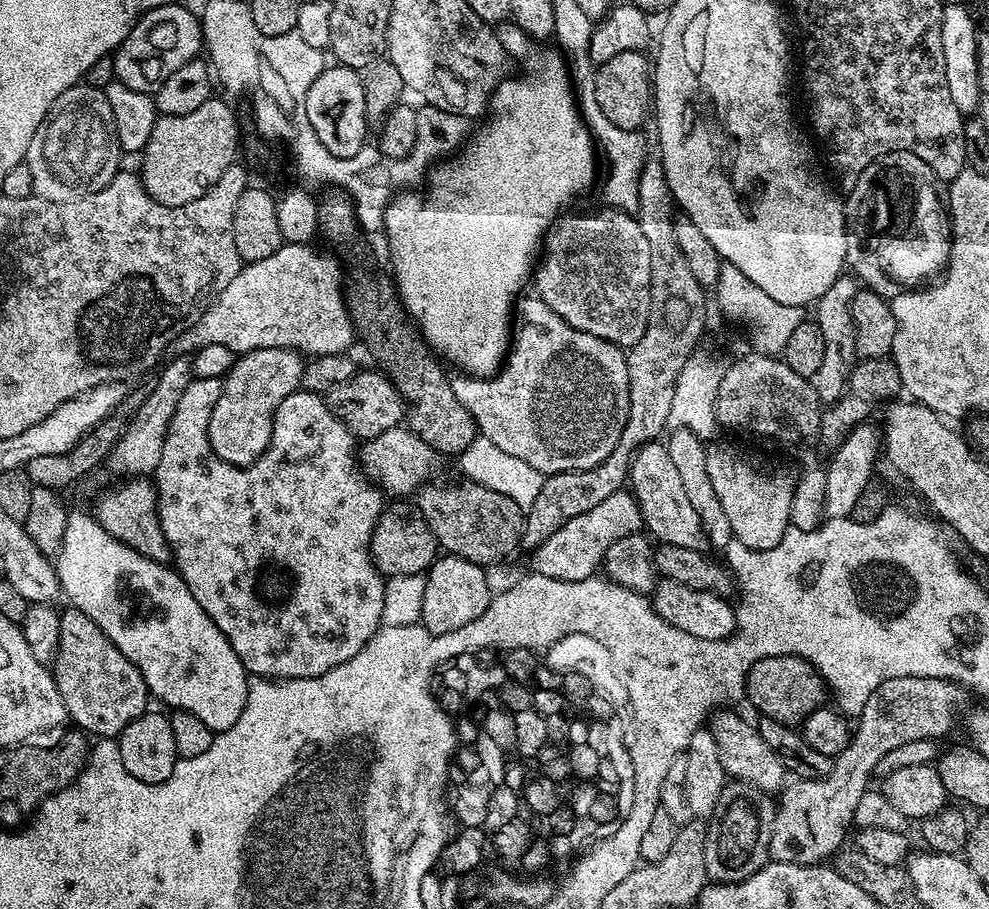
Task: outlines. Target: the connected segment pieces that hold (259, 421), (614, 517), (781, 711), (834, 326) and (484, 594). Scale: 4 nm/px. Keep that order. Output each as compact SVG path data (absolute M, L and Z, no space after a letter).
M255 348L237 355L231 370L222 378L218 402L214 402L214 410L210 414L208 437L219 460L235 468L247 468L264 453L272 437L274 414L288 395L301 387L305 363L305 357L299 352L293 352L291 348Z
M620 489L610 494L586 514L570 519L560 526L536 549L531 551L529 568L535 575L550 577L560 581L584 581L595 575L604 561L605 551L616 541L640 532L643 527L640 508L631 491Z
M767 656L750 666L744 690L747 703L752 703L761 717L792 726L825 703L826 685L820 673L800 656Z
M841 274L832 283L830 290L822 294L822 298L814 305L815 324L822 330L825 350L823 351L822 366L818 368L810 379L812 389L818 394L821 405L831 406L844 395L848 386L848 375L858 359L856 355L856 331L854 330L854 318L852 317L852 303L858 291L858 284L851 275Z
M451 554L437 555L424 576L426 594L422 594L422 614L420 624L430 634L450 634L450 630L459 630L486 610L492 600L494 588L488 585L488 576L483 567L461 556Z

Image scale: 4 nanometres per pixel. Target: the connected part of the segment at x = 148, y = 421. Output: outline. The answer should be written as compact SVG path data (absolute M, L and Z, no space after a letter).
M176 354L171 358L173 360L168 365L165 363L159 369L160 377L154 380L146 402L142 402L142 410L136 412L121 434L120 441L112 447L112 453L106 461L106 469L108 468L110 475L120 476L116 478L142 478L155 473L158 458L162 458L162 442L166 442L170 418L178 406L179 399L182 398L182 390L186 390L186 386L190 386L194 378L192 362L187 355Z

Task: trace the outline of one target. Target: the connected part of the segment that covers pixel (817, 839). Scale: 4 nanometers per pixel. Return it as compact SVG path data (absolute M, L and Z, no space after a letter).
M889 682L878 686L862 706L854 720L854 731L848 747L842 749L832 761L832 769L823 779L796 778L779 793L780 804L775 805L776 817L772 823L768 855L777 864L819 864L835 857L841 851L844 830L853 827L854 809L862 794L869 791L868 779L873 779L882 754L890 754L894 746L919 740L939 741L956 724L960 711L968 704L969 689L955 682Z

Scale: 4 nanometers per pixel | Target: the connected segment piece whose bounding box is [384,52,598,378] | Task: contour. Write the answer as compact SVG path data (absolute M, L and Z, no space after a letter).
M540 52L537 56L530 57L528 76L522 77L521 80L511 80L511 78L501 80L492 92L490 115L487 120L488 125L480 129L477 127L474 135L459 149L458 154L437 163L431 169L426 177L428 189L425 190L424 196L419 196L420 192L416 190L404 190L399 193L404 199L404 226L384 226L384 233L387 236L386 253L388 252L389 258L392 259L391 279L394 281L396 295L404 305L405 313L410 317L411 323L416 325L420 335L424 337L424 343L433 353L439 354L445 361L448 359L450 363L457 364L460 367L457 369L473 378L491 378L500 371L502 361L507 357L510 347L510 325L514 320L516 301L525 291L524 283L527 280L529 283L533 279L542 241L548 235L549 228L567 209L564 207L575 196L582 195L595 182L596 158L598 160L597 145L577 105L569 65L565 57L563 55L560 57L556 52Z

